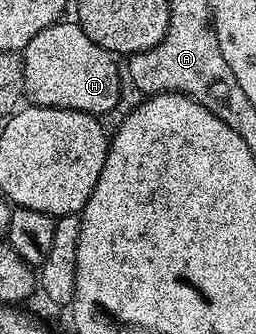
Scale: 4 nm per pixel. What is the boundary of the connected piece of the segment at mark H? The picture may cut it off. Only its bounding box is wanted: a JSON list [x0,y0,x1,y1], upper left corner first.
[21,21,122,117]

